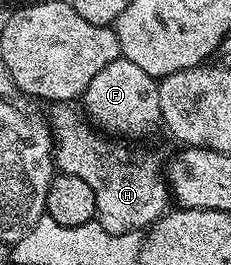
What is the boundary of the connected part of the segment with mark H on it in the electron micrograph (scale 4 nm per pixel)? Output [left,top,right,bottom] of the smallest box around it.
[47,102,171,234]

